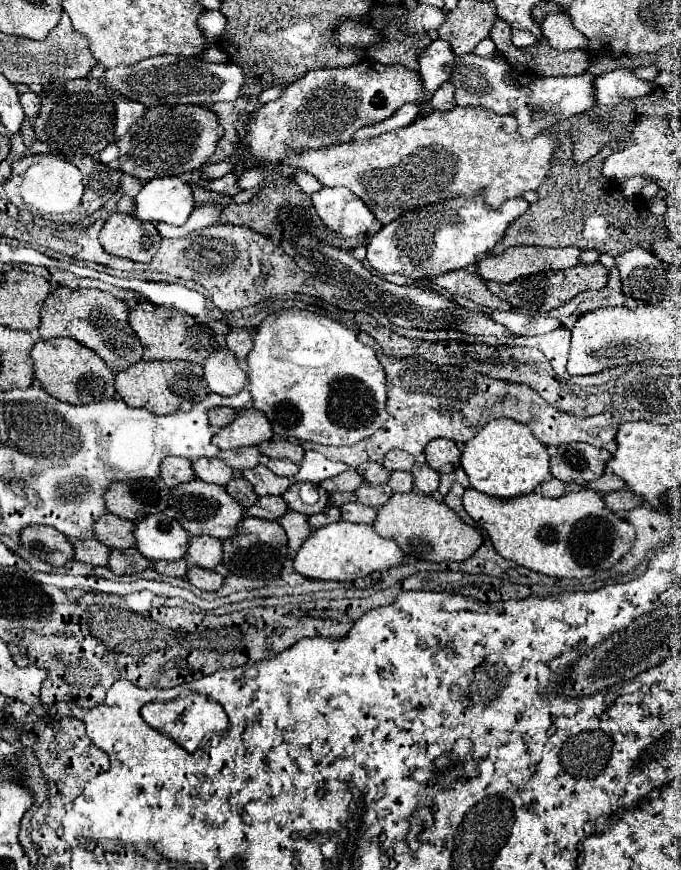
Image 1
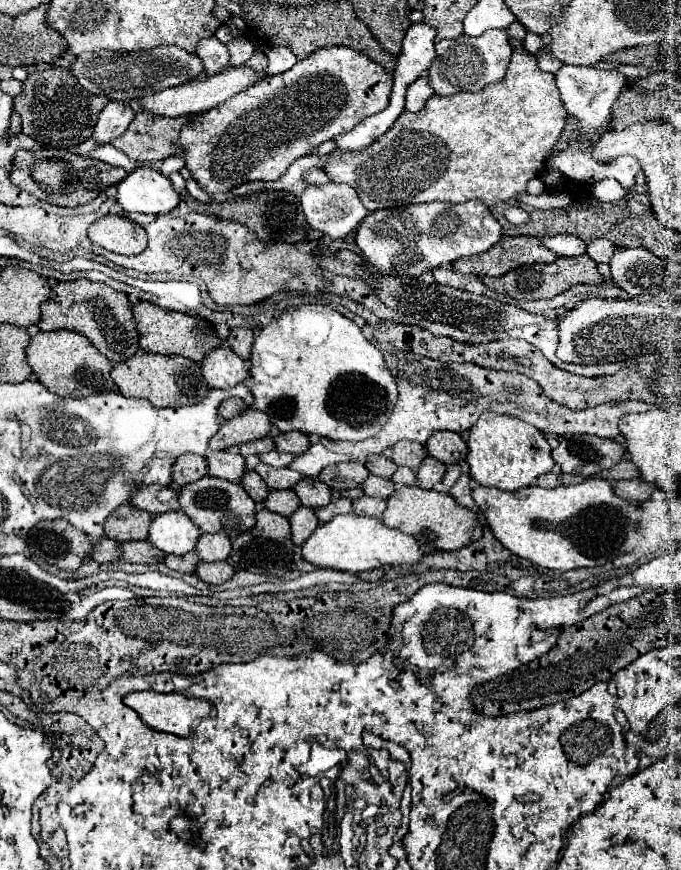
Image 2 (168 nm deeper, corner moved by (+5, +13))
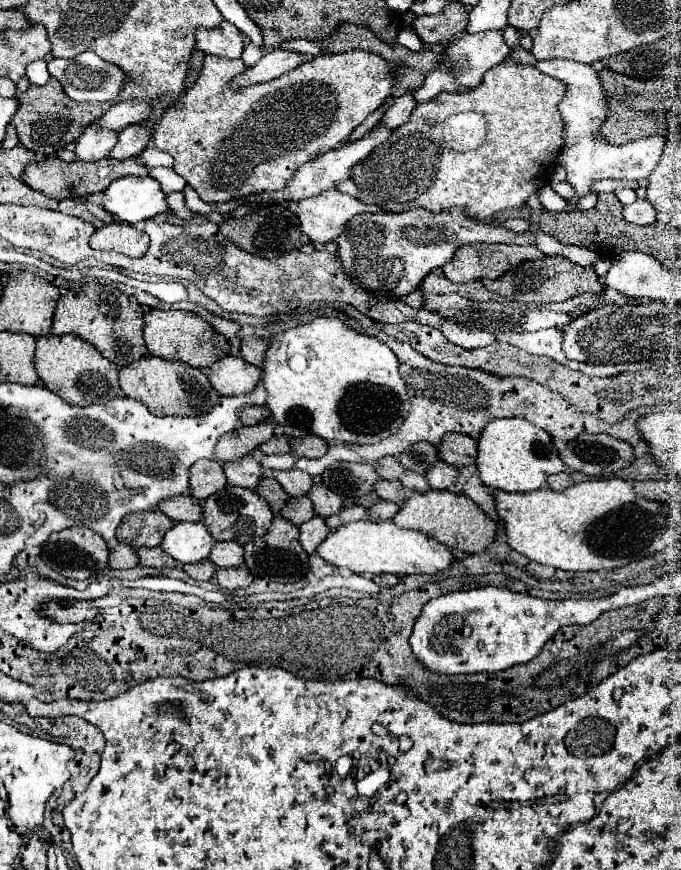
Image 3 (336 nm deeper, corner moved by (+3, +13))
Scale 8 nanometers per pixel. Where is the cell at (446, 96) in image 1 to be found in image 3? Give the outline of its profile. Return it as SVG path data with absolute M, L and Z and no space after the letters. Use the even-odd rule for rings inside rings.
M404 94L404 96L396 98L394 104L390 106L390 110L382 116L380 126L388 128L388 130L394 130L394 128L402 126L410 118L414 108L416 108L416 102L412 102L412 94Z

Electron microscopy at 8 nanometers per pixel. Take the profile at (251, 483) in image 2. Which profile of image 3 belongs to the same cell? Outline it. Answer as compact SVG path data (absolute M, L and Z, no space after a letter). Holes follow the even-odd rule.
M264 478L262 482L260 482L260 486L256 488L256 492L272 506L272 510L278 514L282 508L284 508L284 504L288 502L288 494L284 492L284 488L276 482L276 478Z

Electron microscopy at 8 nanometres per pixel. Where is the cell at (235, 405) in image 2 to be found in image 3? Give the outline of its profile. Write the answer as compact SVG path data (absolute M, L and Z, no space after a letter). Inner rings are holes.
M248 406L240 412L240 420L244 426L254 426L270 418L270 410L266 406Z

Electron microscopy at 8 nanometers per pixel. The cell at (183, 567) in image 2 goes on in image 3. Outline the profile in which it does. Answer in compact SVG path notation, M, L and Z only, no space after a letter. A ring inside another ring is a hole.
M208 560L208 562L200 562L200 564L192 564L192 566L184 566L184 572L194 578L194 580L212 580L216 566Z

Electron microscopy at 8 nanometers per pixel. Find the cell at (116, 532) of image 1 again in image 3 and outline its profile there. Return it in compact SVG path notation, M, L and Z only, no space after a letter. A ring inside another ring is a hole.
M136 512L128 514L124 522L120 524L120 530L116 530L116 538L132 548L140 546L160 546L164 540L164 534L172 528L174 520L170 520L162 512Z

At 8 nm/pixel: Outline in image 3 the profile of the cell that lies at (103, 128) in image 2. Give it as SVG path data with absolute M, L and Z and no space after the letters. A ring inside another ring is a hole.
M88 126L78 138L74 154L82 162L94 162L106 158L114 144L116 144L114 130L96 130L96 126Z

